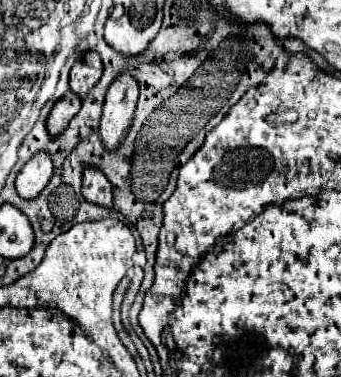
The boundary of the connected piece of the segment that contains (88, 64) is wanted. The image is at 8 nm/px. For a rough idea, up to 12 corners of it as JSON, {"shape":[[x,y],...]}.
{"shape":[[95,52],[83,54],[69,72],[75,94],[87,94],[101,78]]}

